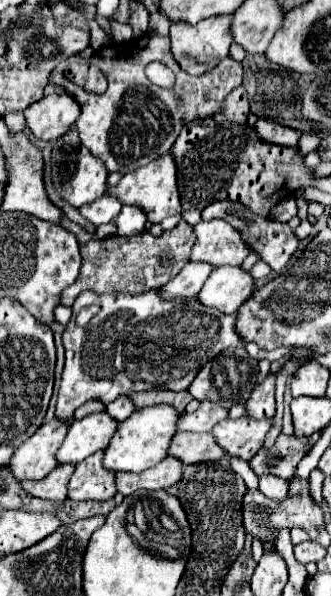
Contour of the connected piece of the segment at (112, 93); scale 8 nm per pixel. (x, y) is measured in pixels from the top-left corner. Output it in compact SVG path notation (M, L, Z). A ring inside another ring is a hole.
M155 34L131 40L127 44L109 44L91 56L91 64L99 66L109 80L109 88L105 94L89 94L83 88L71 84L59 72L59 66L51 72L49 82L61 86L81 106L81 114L75 120L81 142L91 150L95 158L105 164L109 172L121 174L137 170L169 152L187 122L213 116L213 112L219 110L223 98L233 88L241 86L243 80L243 66L231 58L219 62L215 70L203 74L201 78L191 78L189 74L183 74L183 70L179 70L179 64L173 60L169 38L159 38ZM153 60L163 62L175 72L177 80L173 88L165 90L153 86L147 80L143 70Z

